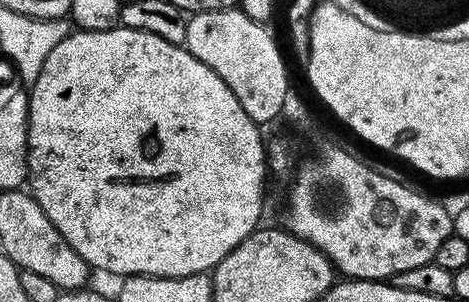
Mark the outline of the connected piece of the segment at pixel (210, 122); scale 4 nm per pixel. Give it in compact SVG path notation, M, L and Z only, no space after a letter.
M121 24L115 26L113 30L105 30L104 32L88 32L87 30L71 32L67 38L60 40L60 44L56 44L56 48L49 54L48 60L44 60L44 68L40 68L40 76L36 76L36 80L29 87L28 97L30 119L26 125L26 161L28 163L29 189L40 204L40 208L44 208L48 220L52 220L52 224L56 224L56 228L62 233L64 240L68 240L68 244L72 244L72 248L76 248L76 252L80 252L82 259L95 271L107 270L110 274L118 274L117 276L147 274L157 278L183 278L193 274L205 274L213 271L214 267L220 264L220 260L224 260L224 256L228 256L228 252L232 252L232 248L236 248L247 236L259 229L261 222L258 221L262 218L262 193L266 190L266 178L268 179L268 146L264 138L262 142L262 134L258 131L261 130L259 123L252 121L248 112L244 112L244 108L240 108L240 100L236 100L236 96L232 96L232 88L228 88L228 84L224 84L224 80L220 80L220 76L216 76L216 72L212 72L212 68L208 68L208 64L196 60L196 56L192 56L185 45L168 44L168 40L160 40L160 36L152 36L152 32L140 32Z

